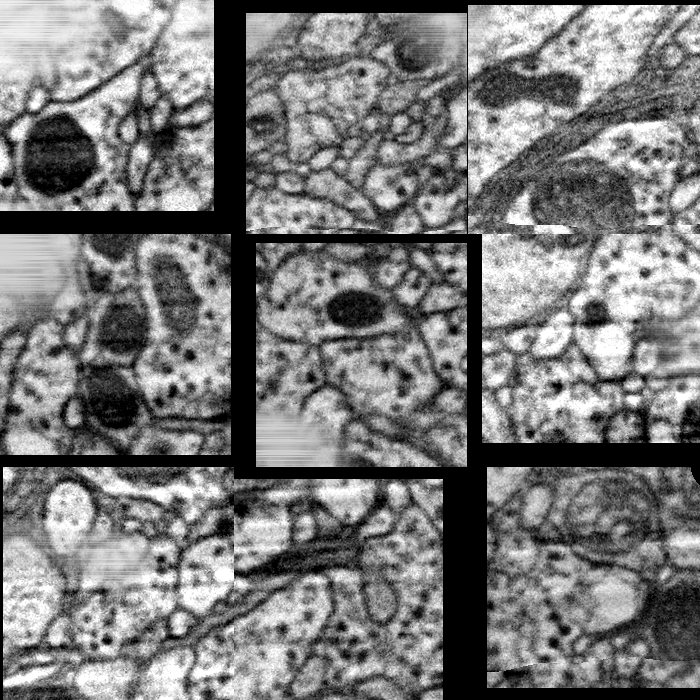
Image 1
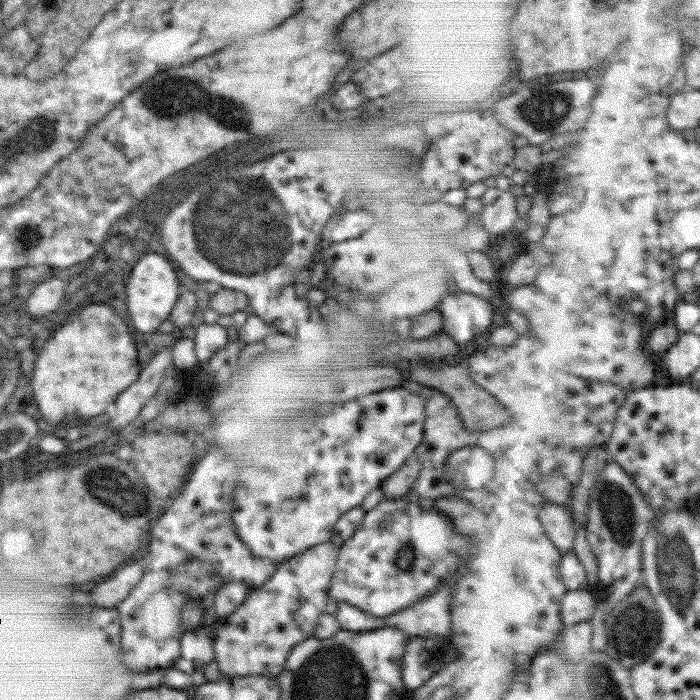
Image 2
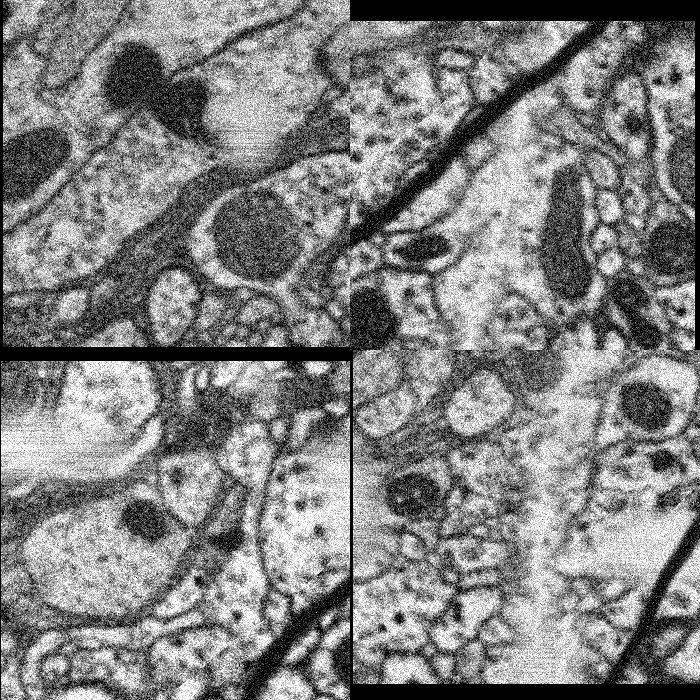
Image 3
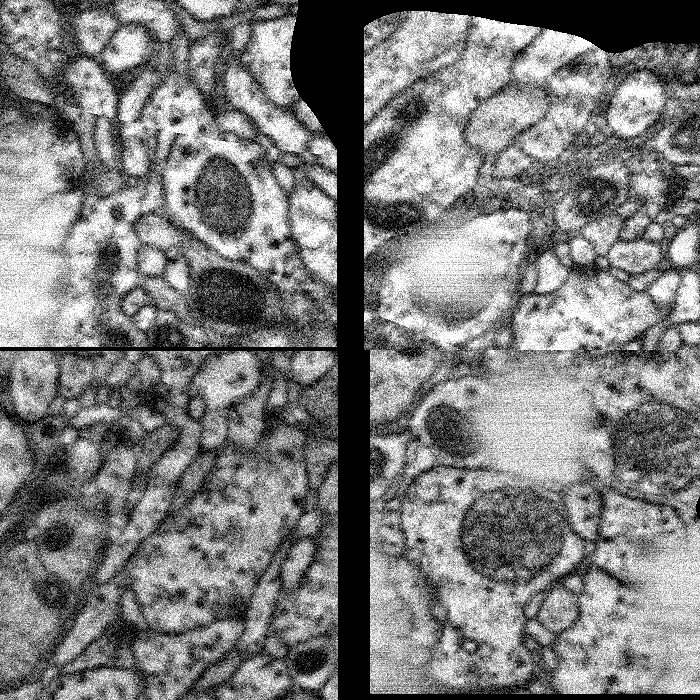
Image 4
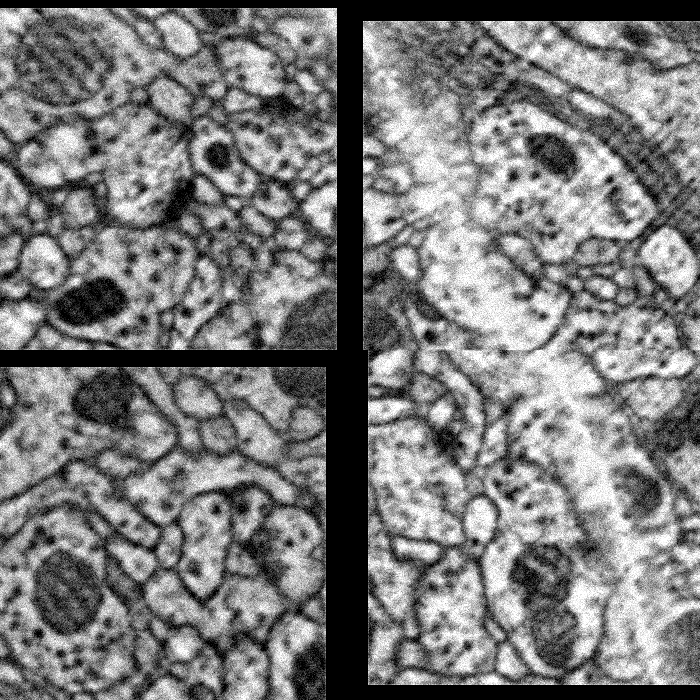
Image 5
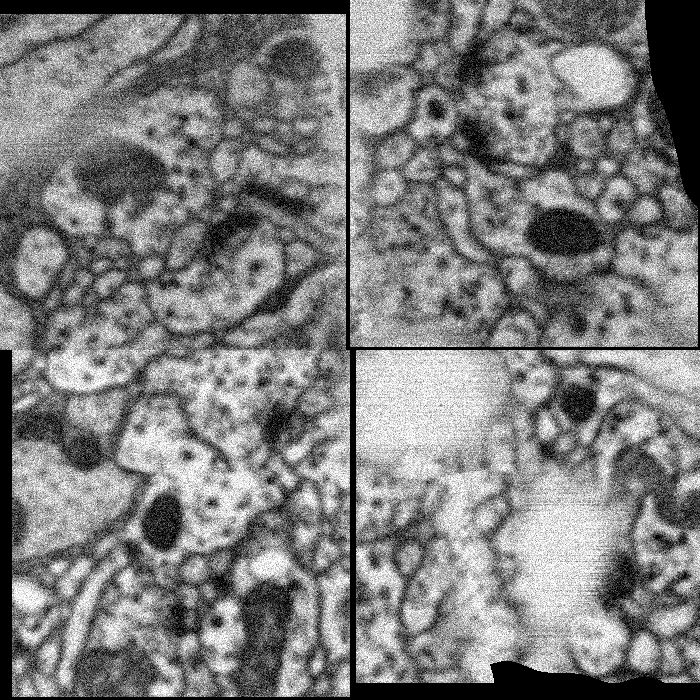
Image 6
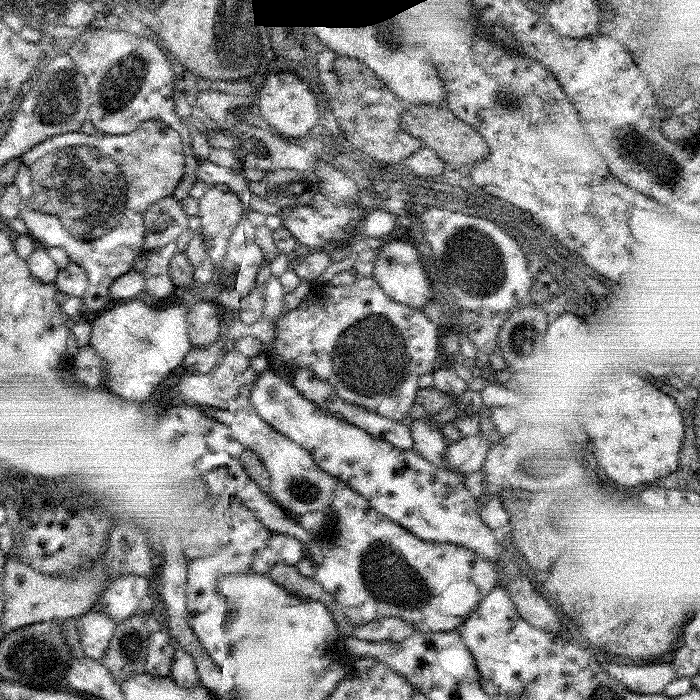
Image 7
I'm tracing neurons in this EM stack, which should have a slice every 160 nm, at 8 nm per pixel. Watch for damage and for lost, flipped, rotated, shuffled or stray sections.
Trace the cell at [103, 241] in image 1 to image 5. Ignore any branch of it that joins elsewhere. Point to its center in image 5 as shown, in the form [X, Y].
[79, 483]

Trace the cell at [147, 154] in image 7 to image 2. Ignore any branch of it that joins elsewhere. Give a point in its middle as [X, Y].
[644, 194]

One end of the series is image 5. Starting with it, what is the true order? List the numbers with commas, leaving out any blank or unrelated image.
5, 6, 1, 2, 3, 4, 7

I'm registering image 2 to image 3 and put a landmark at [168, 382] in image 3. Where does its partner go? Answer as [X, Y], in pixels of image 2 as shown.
[149, 359]

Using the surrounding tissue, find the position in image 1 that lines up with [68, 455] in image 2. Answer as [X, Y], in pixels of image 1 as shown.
[14, 691]

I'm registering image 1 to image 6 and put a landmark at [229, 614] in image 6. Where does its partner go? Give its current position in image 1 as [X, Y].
[671, 390]

